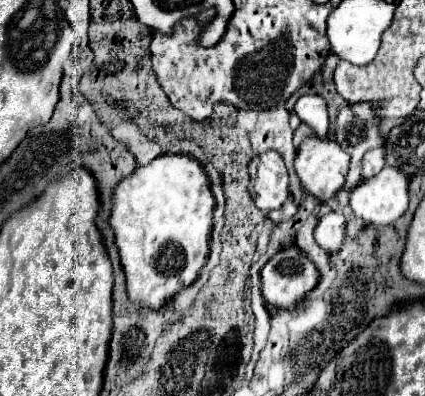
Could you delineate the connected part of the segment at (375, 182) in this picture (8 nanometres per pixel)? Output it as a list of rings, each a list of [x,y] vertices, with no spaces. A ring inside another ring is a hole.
[[[387,166],[371,180],[363,180],[351,194],[349,206],[365,224],[389,226],[399,220],[409,204],[409,178],[401,170]]]

